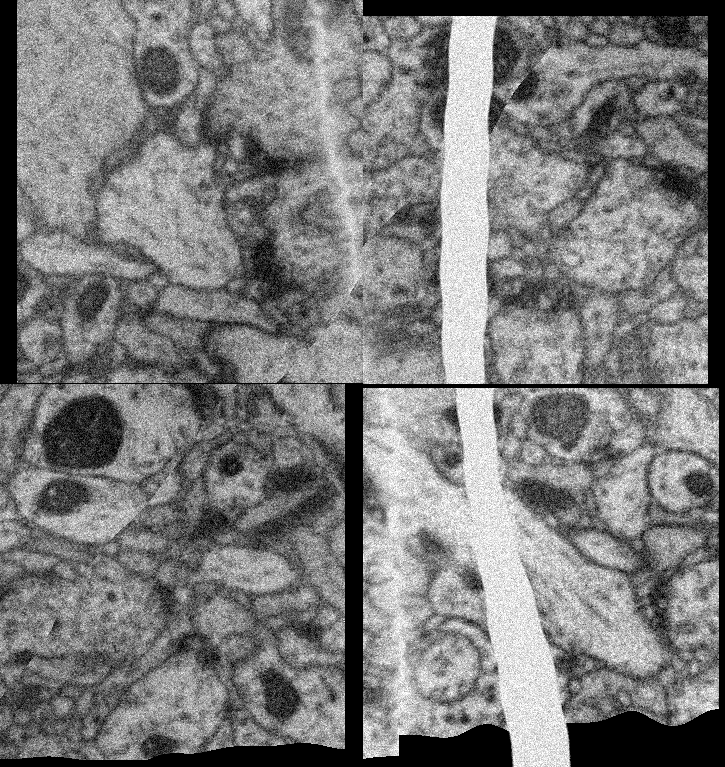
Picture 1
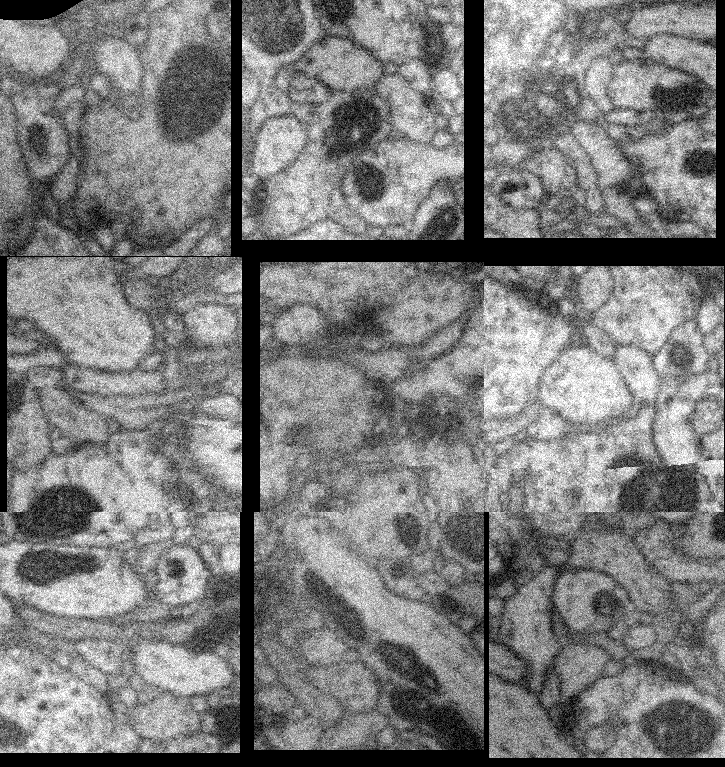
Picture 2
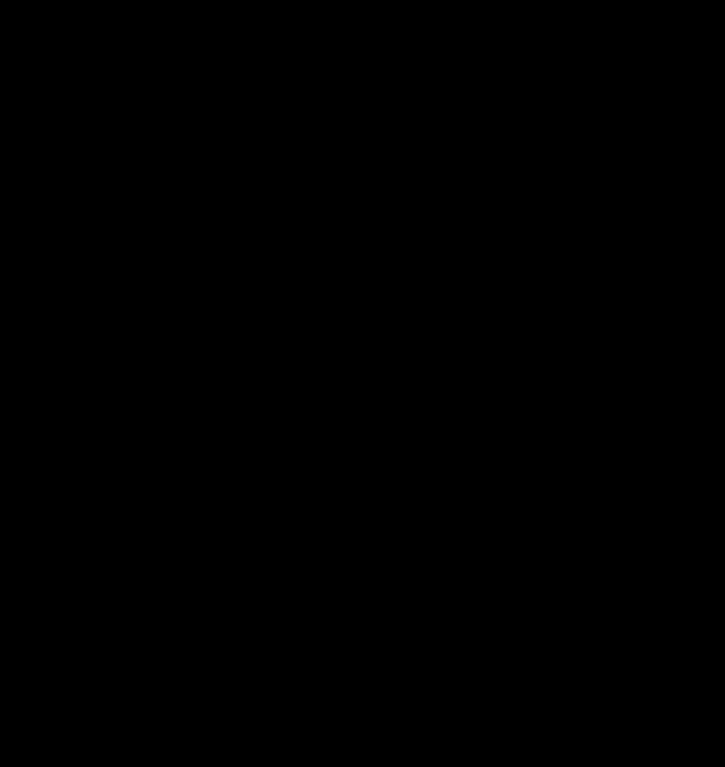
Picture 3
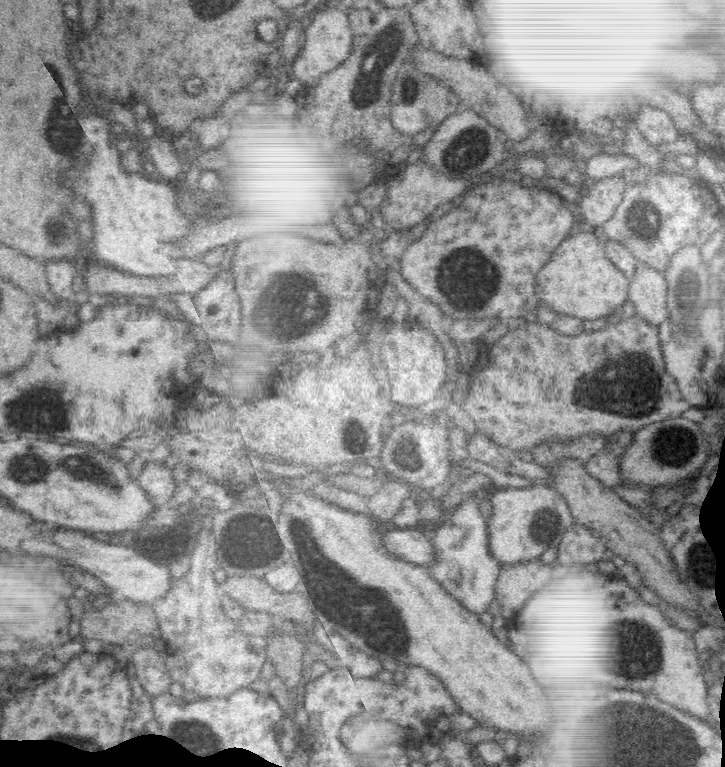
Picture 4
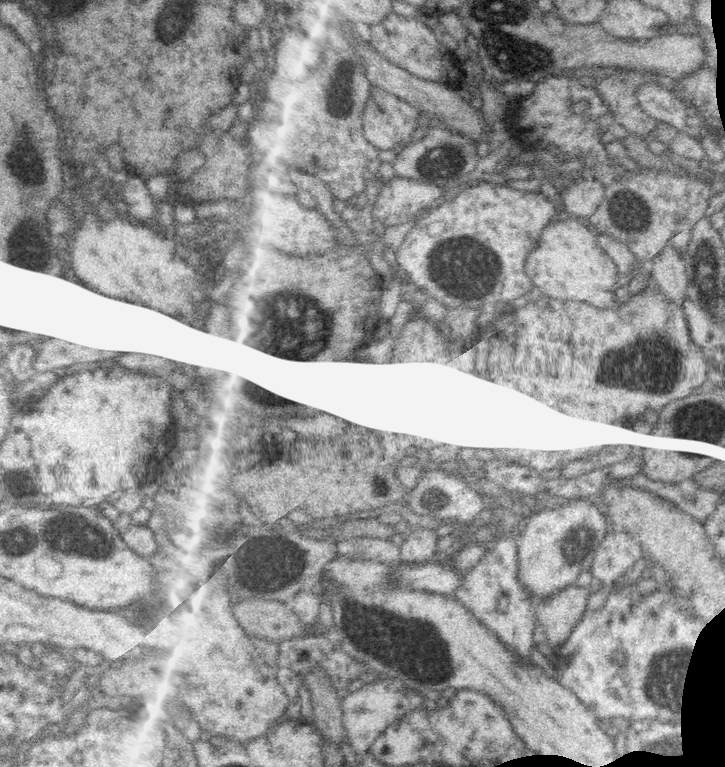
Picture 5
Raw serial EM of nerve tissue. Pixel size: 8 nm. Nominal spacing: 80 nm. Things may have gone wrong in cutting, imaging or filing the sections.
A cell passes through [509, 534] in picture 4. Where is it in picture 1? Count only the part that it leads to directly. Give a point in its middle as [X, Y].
[680, 480]

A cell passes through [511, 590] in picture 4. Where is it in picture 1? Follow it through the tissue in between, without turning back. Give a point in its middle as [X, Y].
[666, 545]

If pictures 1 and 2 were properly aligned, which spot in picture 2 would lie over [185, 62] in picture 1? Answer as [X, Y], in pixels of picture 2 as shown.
[64, 138]

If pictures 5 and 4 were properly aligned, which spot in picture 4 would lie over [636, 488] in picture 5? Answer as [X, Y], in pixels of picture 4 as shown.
[601, 492]

